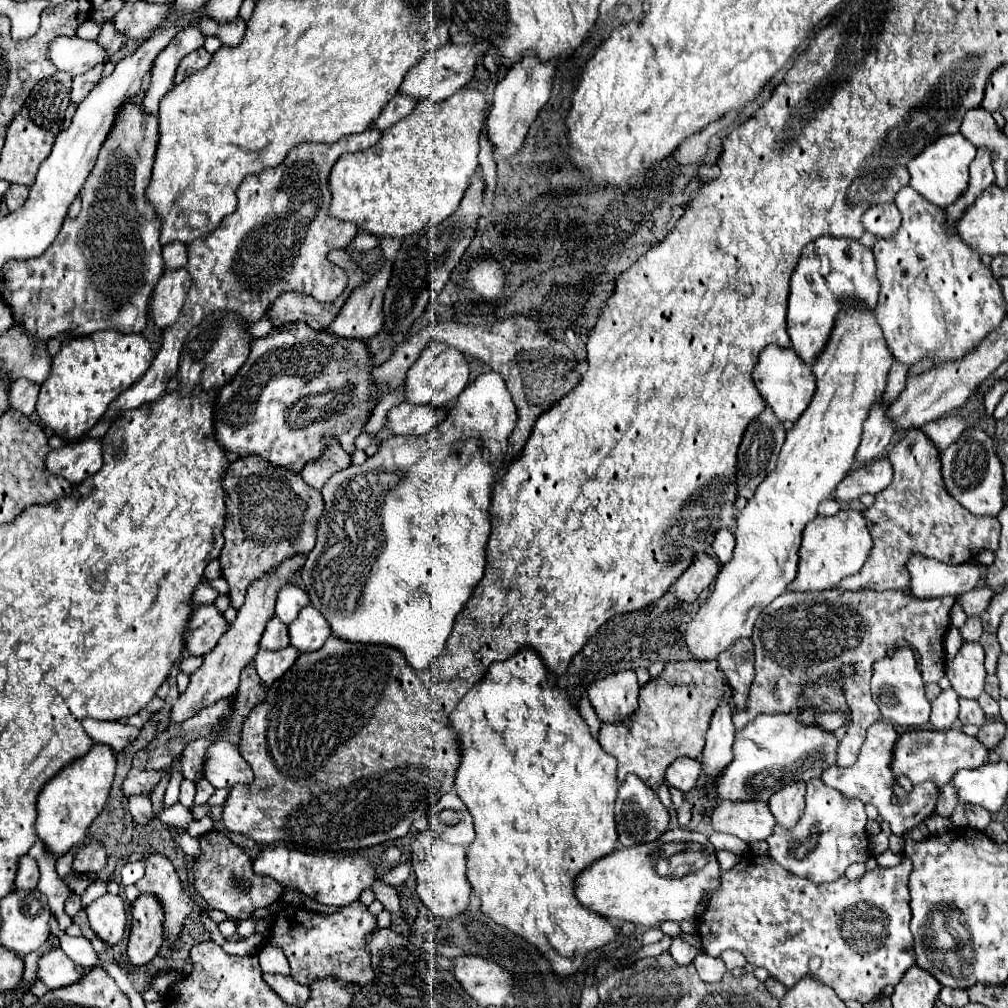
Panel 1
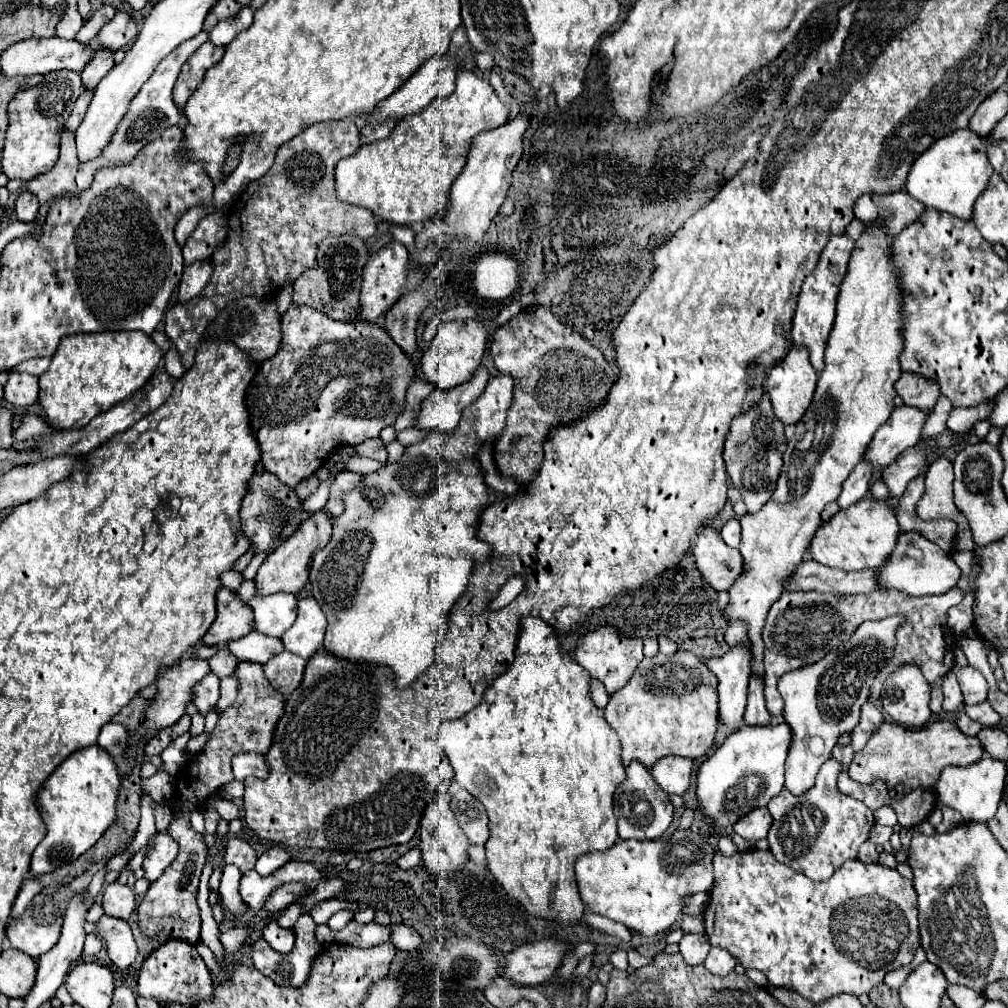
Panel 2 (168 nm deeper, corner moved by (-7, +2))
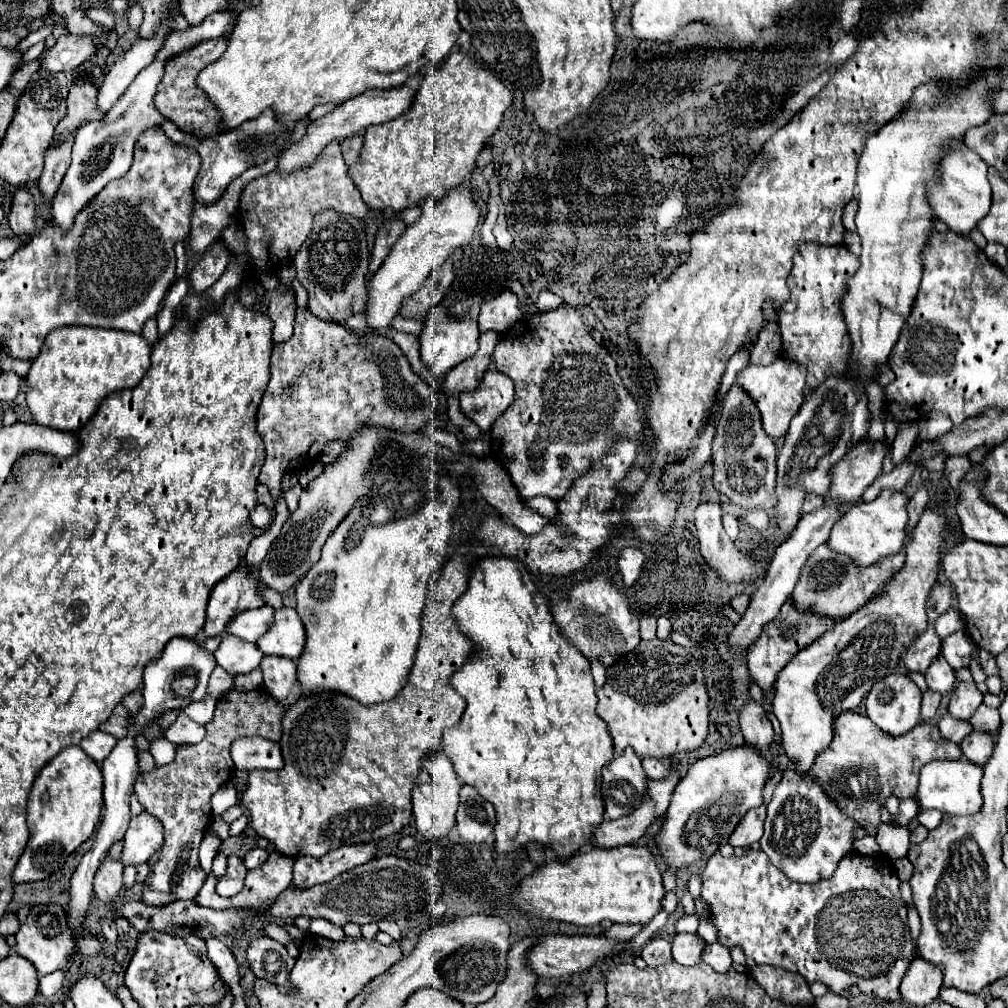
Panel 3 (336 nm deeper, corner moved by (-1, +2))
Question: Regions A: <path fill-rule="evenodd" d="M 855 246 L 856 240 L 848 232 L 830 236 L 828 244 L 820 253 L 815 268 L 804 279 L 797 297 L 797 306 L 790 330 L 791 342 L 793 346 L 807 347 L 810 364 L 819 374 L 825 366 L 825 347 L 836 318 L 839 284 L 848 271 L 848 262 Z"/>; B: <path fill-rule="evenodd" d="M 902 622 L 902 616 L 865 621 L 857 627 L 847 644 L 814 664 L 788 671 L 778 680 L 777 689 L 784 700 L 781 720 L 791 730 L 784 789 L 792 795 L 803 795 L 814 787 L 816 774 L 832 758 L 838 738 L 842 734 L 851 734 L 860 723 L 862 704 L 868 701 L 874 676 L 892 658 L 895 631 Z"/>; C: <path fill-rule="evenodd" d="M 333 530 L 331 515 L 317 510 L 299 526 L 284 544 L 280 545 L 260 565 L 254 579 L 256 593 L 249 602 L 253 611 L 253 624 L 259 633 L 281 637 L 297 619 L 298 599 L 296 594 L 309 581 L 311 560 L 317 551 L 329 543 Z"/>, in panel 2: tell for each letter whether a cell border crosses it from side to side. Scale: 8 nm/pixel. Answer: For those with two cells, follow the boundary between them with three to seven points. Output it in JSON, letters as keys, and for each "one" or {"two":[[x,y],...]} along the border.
{"A":"one","B":"one","C":{"two":[[295,594],[279,591],[255,596]]}}

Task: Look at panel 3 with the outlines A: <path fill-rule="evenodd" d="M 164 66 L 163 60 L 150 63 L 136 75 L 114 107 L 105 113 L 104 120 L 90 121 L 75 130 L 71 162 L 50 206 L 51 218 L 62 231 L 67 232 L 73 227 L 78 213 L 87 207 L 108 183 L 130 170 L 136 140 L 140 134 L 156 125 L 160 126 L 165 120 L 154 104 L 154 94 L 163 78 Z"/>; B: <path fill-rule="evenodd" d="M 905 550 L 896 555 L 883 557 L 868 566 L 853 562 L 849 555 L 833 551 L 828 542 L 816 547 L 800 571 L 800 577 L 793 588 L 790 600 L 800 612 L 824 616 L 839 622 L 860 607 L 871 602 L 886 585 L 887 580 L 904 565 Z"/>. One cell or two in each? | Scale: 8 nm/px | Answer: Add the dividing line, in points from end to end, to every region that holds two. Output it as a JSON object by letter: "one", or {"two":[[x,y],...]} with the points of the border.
{"A":"one","B":"one"}

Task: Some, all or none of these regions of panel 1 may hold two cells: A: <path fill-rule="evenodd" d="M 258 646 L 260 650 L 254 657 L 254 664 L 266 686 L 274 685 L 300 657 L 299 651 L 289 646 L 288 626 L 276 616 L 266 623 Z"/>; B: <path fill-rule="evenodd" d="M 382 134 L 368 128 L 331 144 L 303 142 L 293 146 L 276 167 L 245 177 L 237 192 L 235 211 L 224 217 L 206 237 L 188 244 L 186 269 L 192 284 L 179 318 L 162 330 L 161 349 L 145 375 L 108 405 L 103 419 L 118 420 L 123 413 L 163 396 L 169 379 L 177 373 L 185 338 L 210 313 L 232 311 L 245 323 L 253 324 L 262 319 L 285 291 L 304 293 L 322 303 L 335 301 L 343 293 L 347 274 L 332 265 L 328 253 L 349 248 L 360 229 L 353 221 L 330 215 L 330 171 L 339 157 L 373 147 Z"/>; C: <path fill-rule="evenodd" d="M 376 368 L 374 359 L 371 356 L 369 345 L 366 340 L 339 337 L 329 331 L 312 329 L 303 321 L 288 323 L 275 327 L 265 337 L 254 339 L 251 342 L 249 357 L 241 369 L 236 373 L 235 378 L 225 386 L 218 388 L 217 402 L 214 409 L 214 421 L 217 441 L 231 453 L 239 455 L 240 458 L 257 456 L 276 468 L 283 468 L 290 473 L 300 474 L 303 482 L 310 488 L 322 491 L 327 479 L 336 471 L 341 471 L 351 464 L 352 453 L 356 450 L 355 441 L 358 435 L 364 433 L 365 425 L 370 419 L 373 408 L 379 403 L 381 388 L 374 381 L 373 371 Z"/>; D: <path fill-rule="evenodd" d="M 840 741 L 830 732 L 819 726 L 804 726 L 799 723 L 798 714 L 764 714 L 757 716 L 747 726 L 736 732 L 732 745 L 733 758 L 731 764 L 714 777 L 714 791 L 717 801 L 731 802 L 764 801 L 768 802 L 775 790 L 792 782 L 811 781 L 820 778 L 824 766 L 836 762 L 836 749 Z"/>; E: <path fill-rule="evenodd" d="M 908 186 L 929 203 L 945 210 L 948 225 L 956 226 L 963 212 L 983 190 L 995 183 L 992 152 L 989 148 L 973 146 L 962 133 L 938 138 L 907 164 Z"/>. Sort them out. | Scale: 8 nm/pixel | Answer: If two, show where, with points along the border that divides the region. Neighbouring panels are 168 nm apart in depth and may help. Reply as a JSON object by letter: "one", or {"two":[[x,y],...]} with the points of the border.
{"A":{"two":[[288,646],[274,650],[260,650]]},"B":"one","C":{"two":[[349,456],[332,439],[327,444],[325,450],[316,459],[307,463],[300,473]]},"D":"one","E":{"two":[[977,148],[975,156],[969,164],[969,186],[955,203],[944,209]]}}

